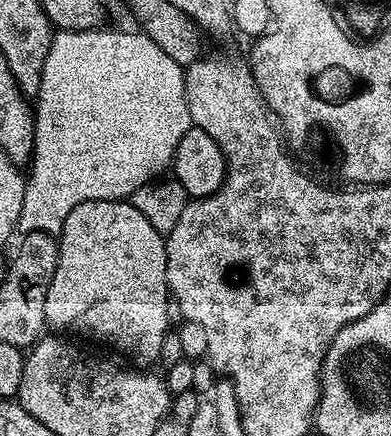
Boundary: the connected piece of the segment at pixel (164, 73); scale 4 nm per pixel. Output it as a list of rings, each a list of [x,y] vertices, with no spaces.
[[[138,29],[132,31],[61,31],[56,30],[51,37],[49,57],[45,57],[45,69],[41,69],[41,89],[33,103],[35,112],[35,149],[33,162],[30,164],[31,175],[25,179],[25,201],[21,201],[21,217],[18,230],[26,233],[36,231],[46,235],[58,236],[65,225],[65,217],[77,209],[77,205],[85,205],[85,201],[109,201],[110,199],[130,200],[137,189],[147,183],[158,180],[162,171],[175,162],[175,150],[181,145],[181,137],[192,127],[189,117],[189,101],[185,97],[185,69],[173,57],[169,57],[149,37]]]

